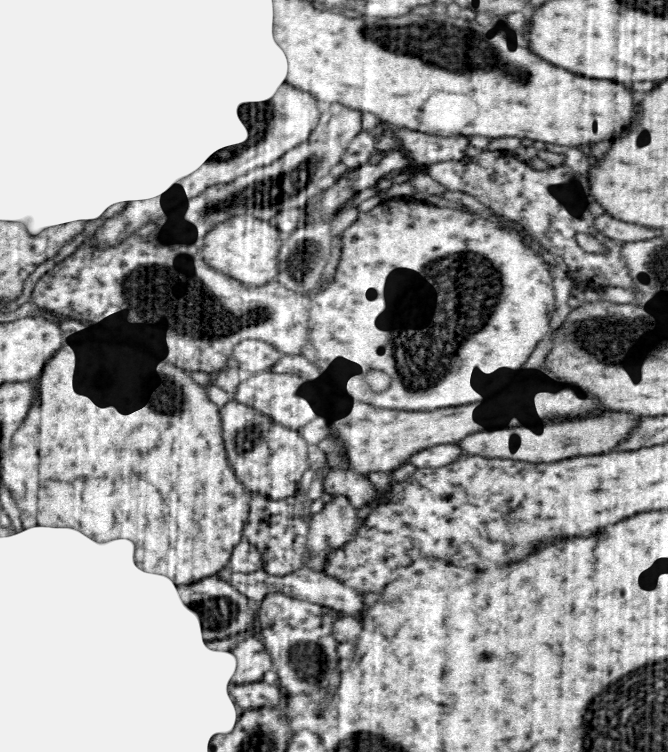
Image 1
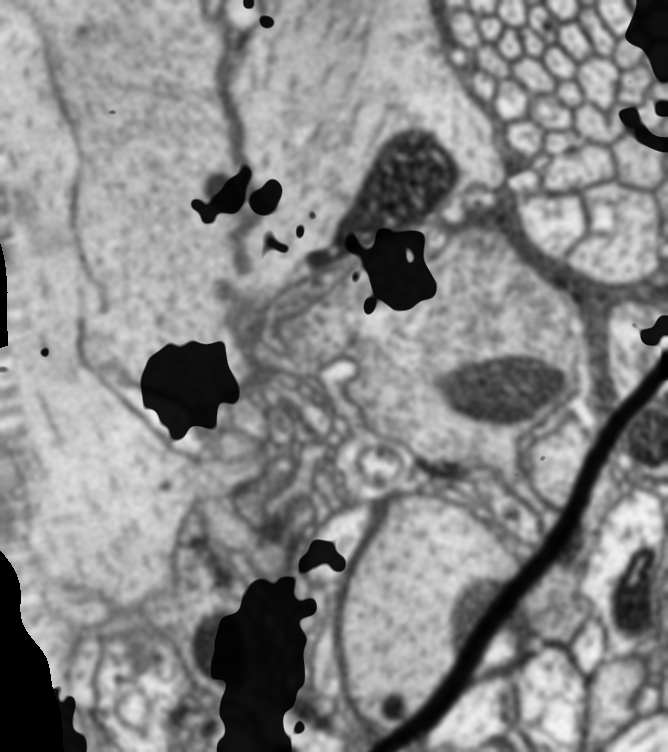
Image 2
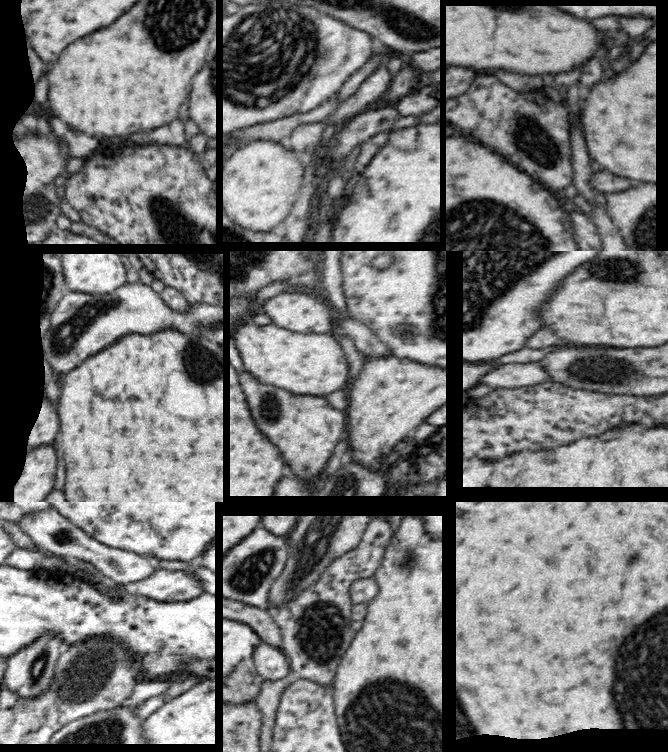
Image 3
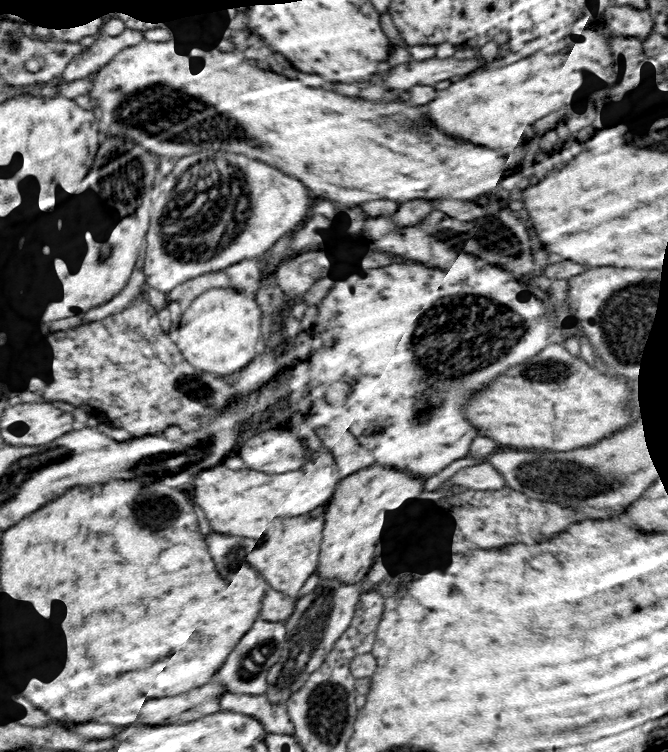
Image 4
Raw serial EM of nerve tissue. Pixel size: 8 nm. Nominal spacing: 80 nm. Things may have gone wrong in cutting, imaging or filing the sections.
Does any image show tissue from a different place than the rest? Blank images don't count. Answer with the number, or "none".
2

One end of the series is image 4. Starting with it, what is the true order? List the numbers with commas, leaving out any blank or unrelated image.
4, 3, 1

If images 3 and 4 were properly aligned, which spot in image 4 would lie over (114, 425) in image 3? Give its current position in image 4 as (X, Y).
(55, 580)

